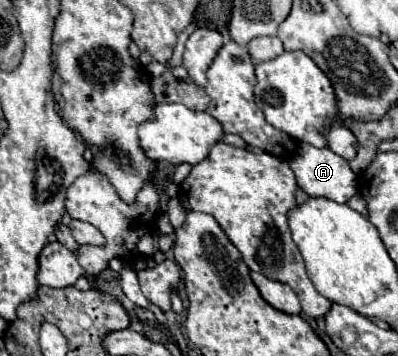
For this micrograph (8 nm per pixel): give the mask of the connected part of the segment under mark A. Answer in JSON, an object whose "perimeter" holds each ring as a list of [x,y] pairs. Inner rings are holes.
{"perimeter":[[[308,143],[300,145],[298,155],[294,159],[290,159],[290,169],[294,171],[298,185],[310,197],[326,197],[326,199],[332,199],[336,203],[348,203],[348,199],[358,193],[356,173],[350,169],[350,165],[348,165],[348,161],[344,157],[336,155],[328,147],[318,149],[318,147],[308,145]]]}

